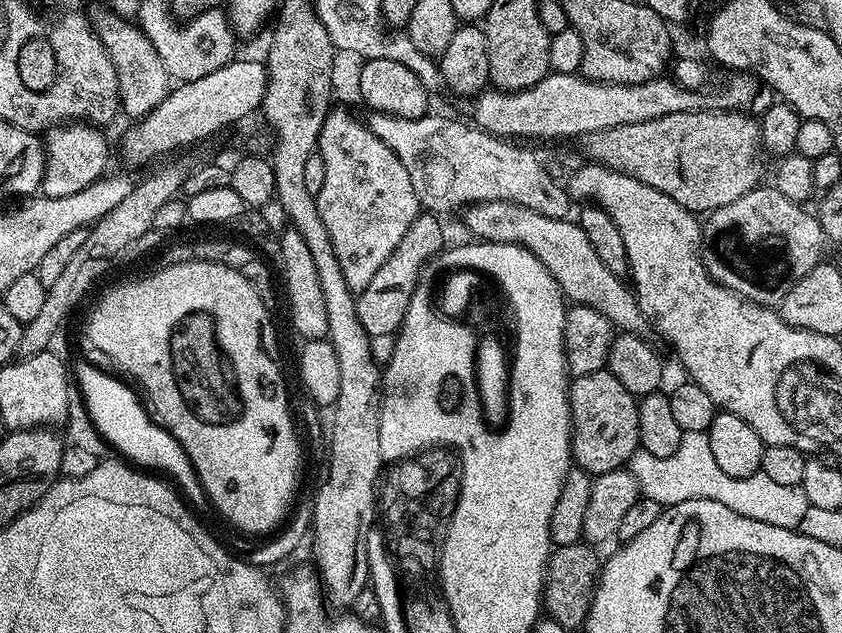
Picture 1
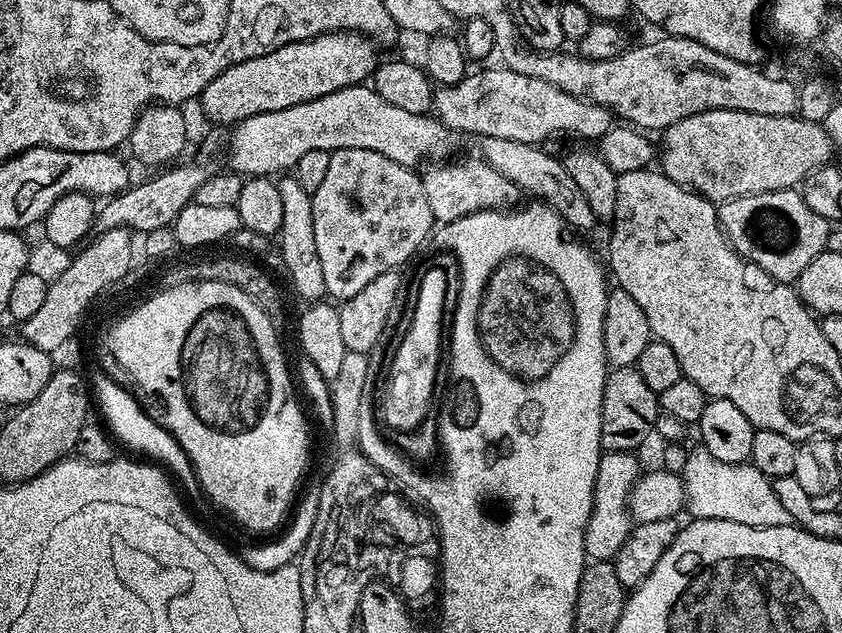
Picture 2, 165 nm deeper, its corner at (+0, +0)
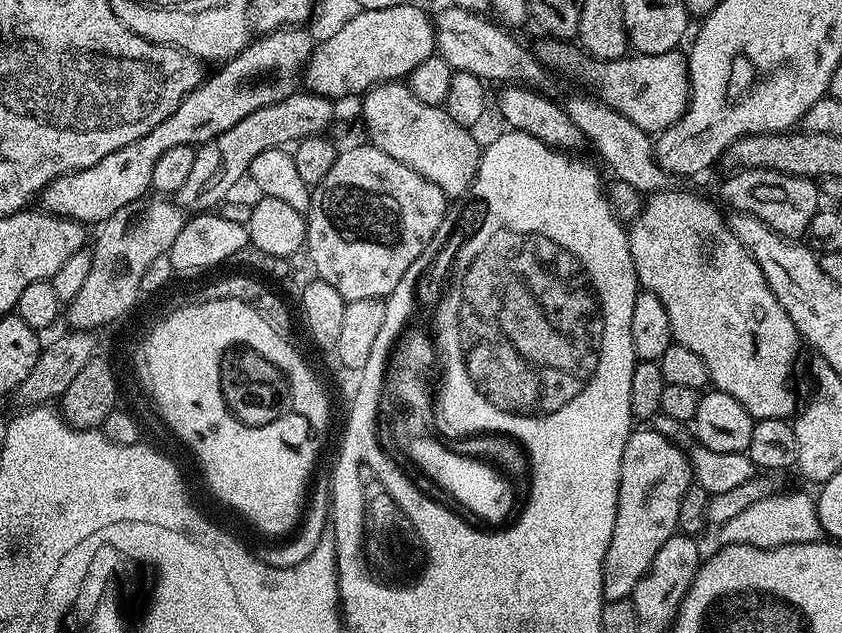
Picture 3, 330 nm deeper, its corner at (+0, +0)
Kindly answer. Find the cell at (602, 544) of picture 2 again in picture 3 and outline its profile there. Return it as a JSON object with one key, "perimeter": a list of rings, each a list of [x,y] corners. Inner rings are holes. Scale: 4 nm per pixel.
{"perimeter":[[[646,426],[646,428],[633,431],[632,435],[628,437],[626,442],[626,450],[622,450],[622,474],[620,475],[620,481],[618,482],[618,510],[616,511],[616,517],[614,518],[614,534],[610,534],[610,546],[606,550],[604,555],[604,598],[605,601],[611,602],[614,600],[626,600],[629,599],[634,590],[634,586],[638,586],[638,582],[646,573],[648,573],[648,567],[652,565],[652,559],[654,554],[658,554],[658,550],[662,550],[662,542],[666,542],[674,535],[677,535],[679,522],[679,506],[686,497],[688,487],[693,487],[694,479],[692,473],[692,466],[689,460],[689,453],[683,448],[680,449],[679,443],[675,439],[670,437],[664,437],[662,434],[655,431],[652,426]]]}

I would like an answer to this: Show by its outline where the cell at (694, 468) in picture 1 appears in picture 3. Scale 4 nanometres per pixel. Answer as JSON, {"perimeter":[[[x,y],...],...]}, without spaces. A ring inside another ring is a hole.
{"perimeter":[[[788,492],[785,496],[769,494],[758,502],[747,504],[737,516],[722,526],[724,544],[749,544],[759,548],[777,548],[787,544],[805,544],[824,540],[824,527],[818,518],[813,493]]]}

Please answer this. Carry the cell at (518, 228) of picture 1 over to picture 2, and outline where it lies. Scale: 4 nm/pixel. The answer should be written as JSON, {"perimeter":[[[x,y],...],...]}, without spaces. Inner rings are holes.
{"perimeter":[[[483,158],[475,159],[464,160],[461,164],[444,162],[439,166],[429,167],[432,169],[423,173],[426,202],[430,205],[430,214],[437,225],[449,224],[475,212],[504,210],[521,203],[522,190],[517,184],[494,170]]]}

